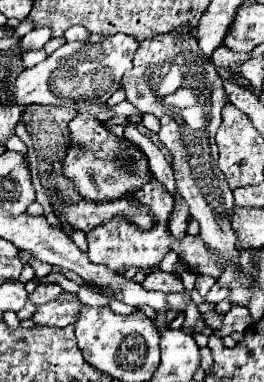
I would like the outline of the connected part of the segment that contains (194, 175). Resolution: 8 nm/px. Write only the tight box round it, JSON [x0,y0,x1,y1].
[121,33,239,267]

